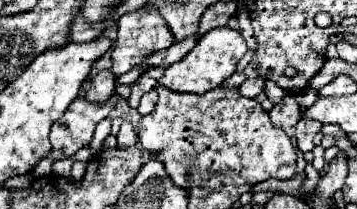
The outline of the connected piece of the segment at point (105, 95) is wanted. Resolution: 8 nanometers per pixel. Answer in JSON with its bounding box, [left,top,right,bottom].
[85,71,115,105]

